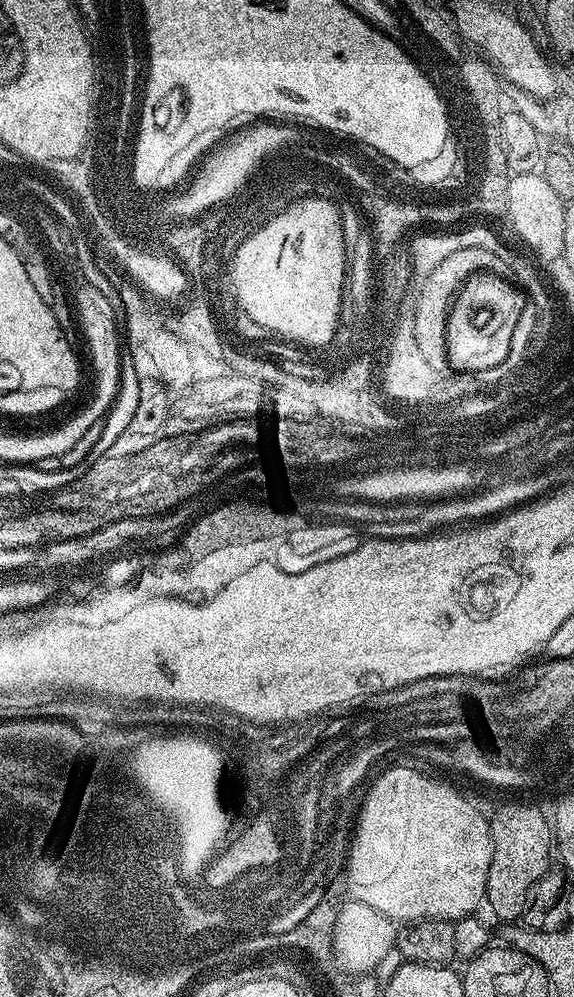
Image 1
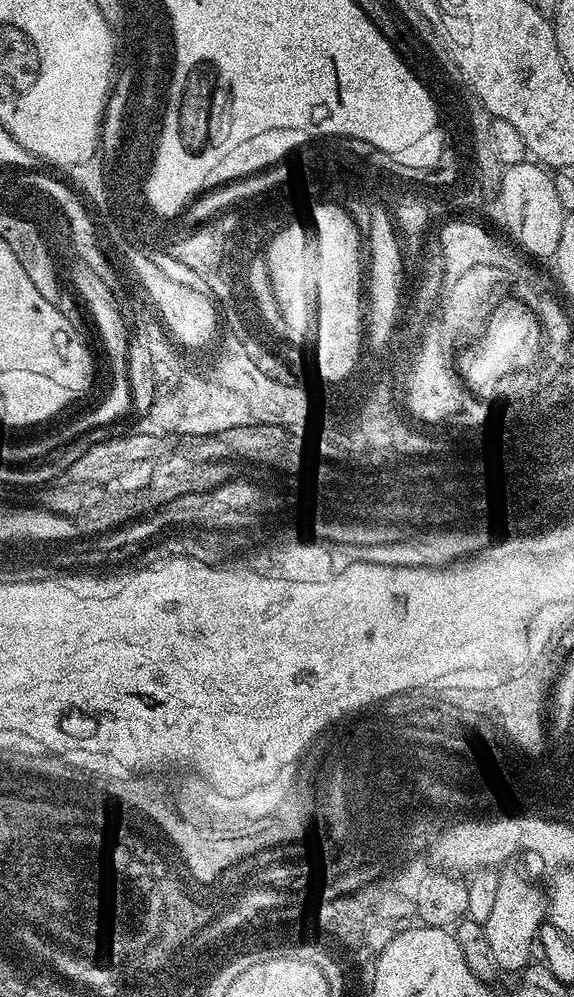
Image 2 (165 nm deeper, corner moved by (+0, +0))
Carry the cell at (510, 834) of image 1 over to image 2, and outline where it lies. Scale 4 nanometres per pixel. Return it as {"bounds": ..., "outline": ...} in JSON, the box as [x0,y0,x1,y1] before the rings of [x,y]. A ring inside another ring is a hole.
{"bounds":[483,870,545,972],"outline":[[[520,870],[499,873],[498,894],[495,895],[494,910],[483,924],[488,955],[495,967],[504,972],[520,972],[532,960],[533,950],[537,947],[537,936],[541,924],[545,923],[544,896],[537,886]]]}

